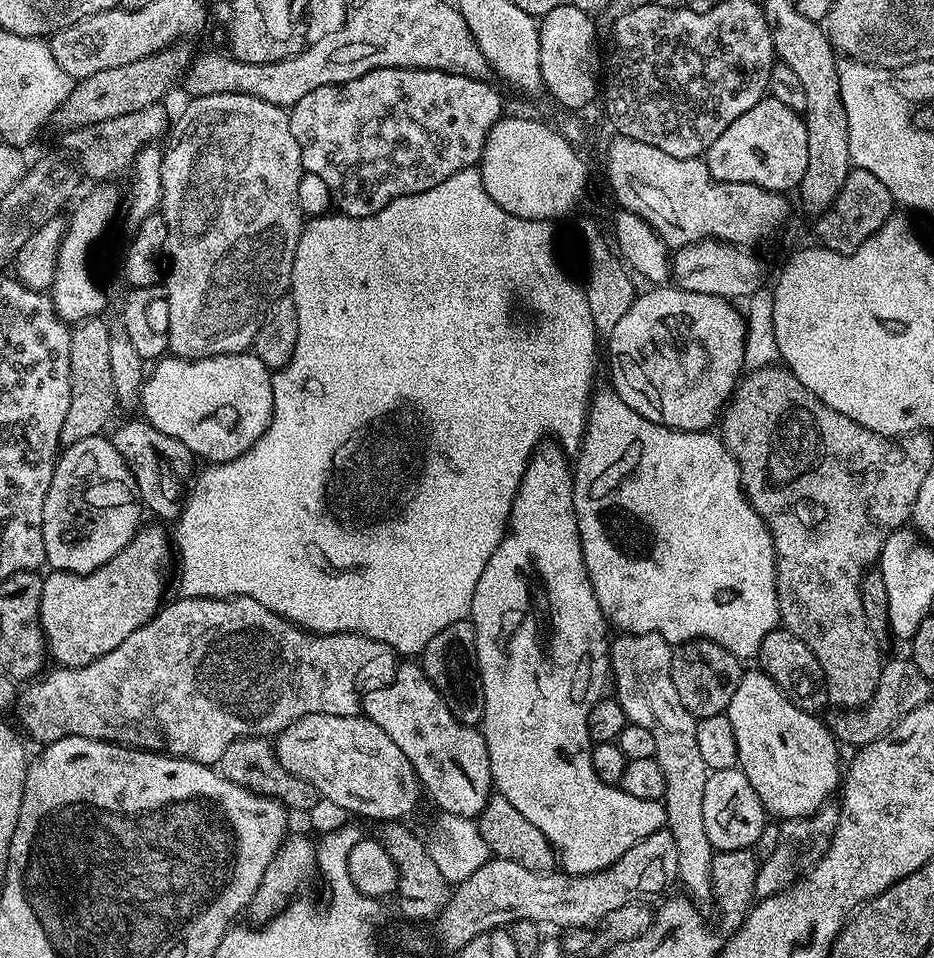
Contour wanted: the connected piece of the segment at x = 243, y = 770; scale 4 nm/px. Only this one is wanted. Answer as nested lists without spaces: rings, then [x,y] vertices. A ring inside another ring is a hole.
[[[244,736],[241,740],[230,742],[230,746],[226,746],[222,754],[218,771],[230,782],[257,792],[260,796],[269,796],[293,813],[308,812],[322,800],[320,792],[314,790],[314,786],[310,786],[306,778],[298,778],[298,774],[290,774],[290,770],[282,766],[282,762],[276,757],[273,741],[263,736]]]

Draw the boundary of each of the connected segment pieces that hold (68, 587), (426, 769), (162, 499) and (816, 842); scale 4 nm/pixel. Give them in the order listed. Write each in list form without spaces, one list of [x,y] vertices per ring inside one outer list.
[[[152,524],[141,527],[137,531],[136,536],[122,550],[118,550],[118,554],[114,554],[114,558],[110,558],[110,562],[106,562],[98,570],[94,570],[88,576],[76,576],[72,572],[49,571],[42,579],[42,602],[40,603],[40,628],[44,631],[44,643],[48,646],[48,654],[57,665],[66,668],[81,668],[90,662],[94,662],[98,658],[102,658],[102,654],[110,654],[110,650],[114,650],[114,646],[122,646],[122,642],[126,642],[126,638],[130,638],[130,634],[134,634],[134,630],[138,630],[146,622],[150,622],[152,617],[160,611],[162,607],[162,599],[160,595],[164,592],[164,567],[168,564],[168,559],[173,559],[174,548],[170,543],[170,536],[163,532],[158,525]]]
[[[400,662],[389,684],[363,693],[362,712],[390,738],[398,750],[410,758],[423,791],[437,804],[441,813],[461,816],[467,820],[479,817],[488,797],[493,795],[492,771],[483,731],[471,724],[458,722],[450,714],[450,706],[426,678],[424,669],[416,662]]]
[[[143,418],[118,424],[111,429],[110,439],[118,450],[118,454],[122,454],[126,466],[130,466],[130,474],[134,474],[134,482],[140,491],[140,503],[146,506],[147,511],[149,508],[152,512],[160,512],[163,510],[164,504],[175,502],[176,480],[182,479],[183,476],[191,477],[193,475],[194,457],[192,452],[186,446],[182,446],[182,442],[178,442],[178,438],[174,438],[170,434],[162,434],[162,430],[152,427]]]
[[[829,802],[812,816],[783,821],[780,824],[780,841],[774,854],[770,854],[770,858],[763,860],[758,870],[757,897],[763,898],[772,896],[776,892],[783,892],[785,888],[795,884],[805,872],[810,871],[820,861],[822,854],[826,854],[828,844],[838,826],[839,817],[839,807],[835,803]]]

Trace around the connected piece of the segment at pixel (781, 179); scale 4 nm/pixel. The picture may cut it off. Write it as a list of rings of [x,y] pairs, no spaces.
[[[763,98],[750,110],[734,119],[726,130],[709,146],[706,153],[706,163],[710,174],[722,182],[746,182],[767,192],[788,194],[799,189],[802,178],[806,174],[806,126],[801,113],[790,106],[773,98]]]

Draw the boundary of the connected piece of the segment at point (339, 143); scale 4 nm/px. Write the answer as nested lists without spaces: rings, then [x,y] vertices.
[[[379,68],[345,84],[318,86],[288,112],[290,134],[300,147],[305,172],[326,182],[335,207],[345,216],[369,216],[396,196],[418,194],[446,182],[450,174],[476,168],[490,130],[505,111],[500,96],[487,79],[475,80],[462,72],[425,68]]]

